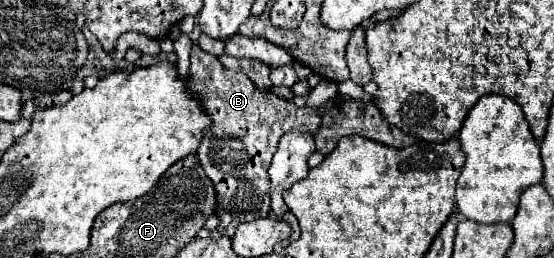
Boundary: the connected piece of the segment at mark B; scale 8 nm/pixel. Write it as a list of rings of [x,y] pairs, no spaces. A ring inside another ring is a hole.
[[[194,44],[190,54],[188,90],[202,102],[204,112],[212,118],[212,126],[204,130],[196,154],[206,176],[216,188],[218,230],[222,236],[232,238],[238,224],[270,214],[268,166],[278,148],[280,136],[296,128],[298,132],[314,134],[320,126],[318,108],[336,98],[338,86],[336,82],[322,78],[318,86],[310,90],[306,106],[296,108],[292,100],[282,100],[270,90],[258,90],[242,72],[222,68],[216,56],[202,52],[200,46]]]

